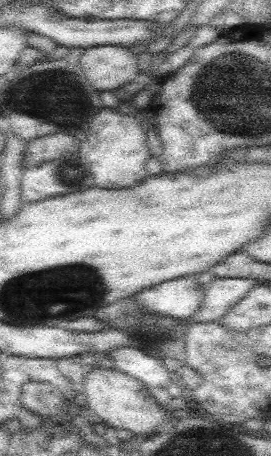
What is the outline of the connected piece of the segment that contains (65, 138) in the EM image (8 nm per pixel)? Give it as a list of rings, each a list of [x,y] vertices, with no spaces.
[[[57,133],[33,139],[27,143],[24,154],[24,170],[35,168],[43,162],[61,158],[67,153],[77,153],[81,141],[72,134]]]

